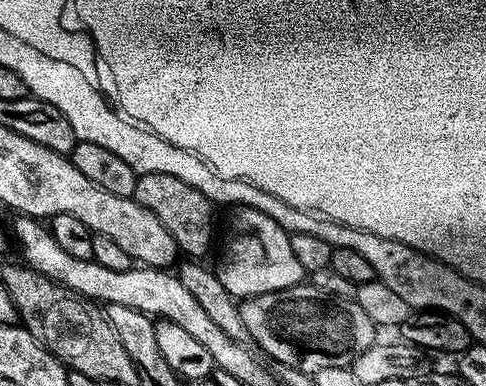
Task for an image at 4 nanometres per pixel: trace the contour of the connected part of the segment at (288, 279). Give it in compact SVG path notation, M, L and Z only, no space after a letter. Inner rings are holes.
M239 208L230 221L230 242L226 245L226 262L216 269L220 283L235 299L255 297L261 293L271 293L287 289L303 280L304 271L292 255L290 234L255 209Z

